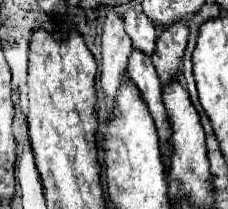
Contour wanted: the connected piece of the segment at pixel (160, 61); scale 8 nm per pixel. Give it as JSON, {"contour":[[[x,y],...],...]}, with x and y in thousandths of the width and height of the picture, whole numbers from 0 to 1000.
{"contour":[[[754,110],[746,129],[702,148],[684,196],[684,244],[667,263],[667,301],[693,340],[702,397],[737,397],[781,359],[807,282],[807,234],[825,196],[825,120],[816,110]]]}

